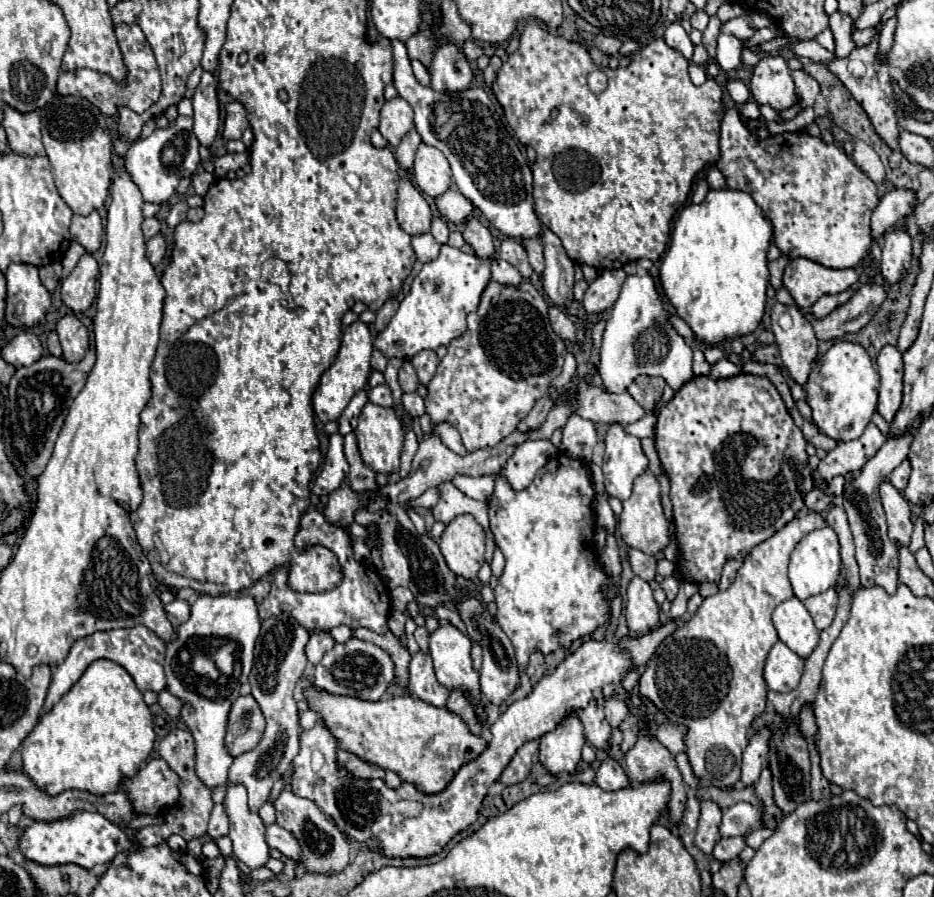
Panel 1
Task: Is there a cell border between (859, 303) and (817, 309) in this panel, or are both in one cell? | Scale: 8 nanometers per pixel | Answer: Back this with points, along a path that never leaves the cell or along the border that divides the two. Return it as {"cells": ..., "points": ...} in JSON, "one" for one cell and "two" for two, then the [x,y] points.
{"cells":"two","points":[[810,311],[813,317],[824,318],[824,316],[831,314],[832,310],[848,302],[853,296],[853,292]]}

